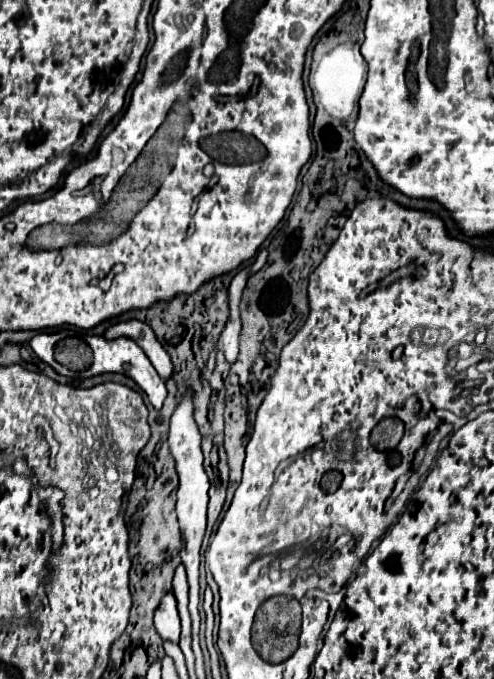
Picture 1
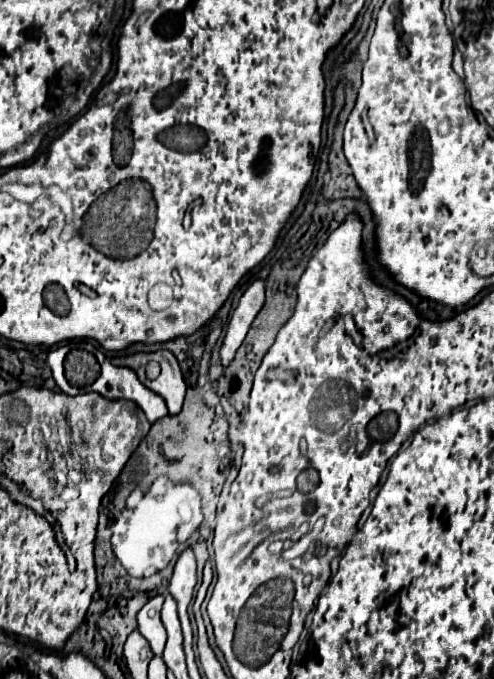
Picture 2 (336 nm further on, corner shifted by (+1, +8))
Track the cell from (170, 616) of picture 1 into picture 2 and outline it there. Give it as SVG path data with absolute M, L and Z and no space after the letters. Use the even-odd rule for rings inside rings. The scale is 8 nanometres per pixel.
M154 596L140 612L138 612L138 630L142 636L150 642L152 652L156 656L162 656L162 648L166 646L166 630L160 620L160 608L162 608L164 596Z

